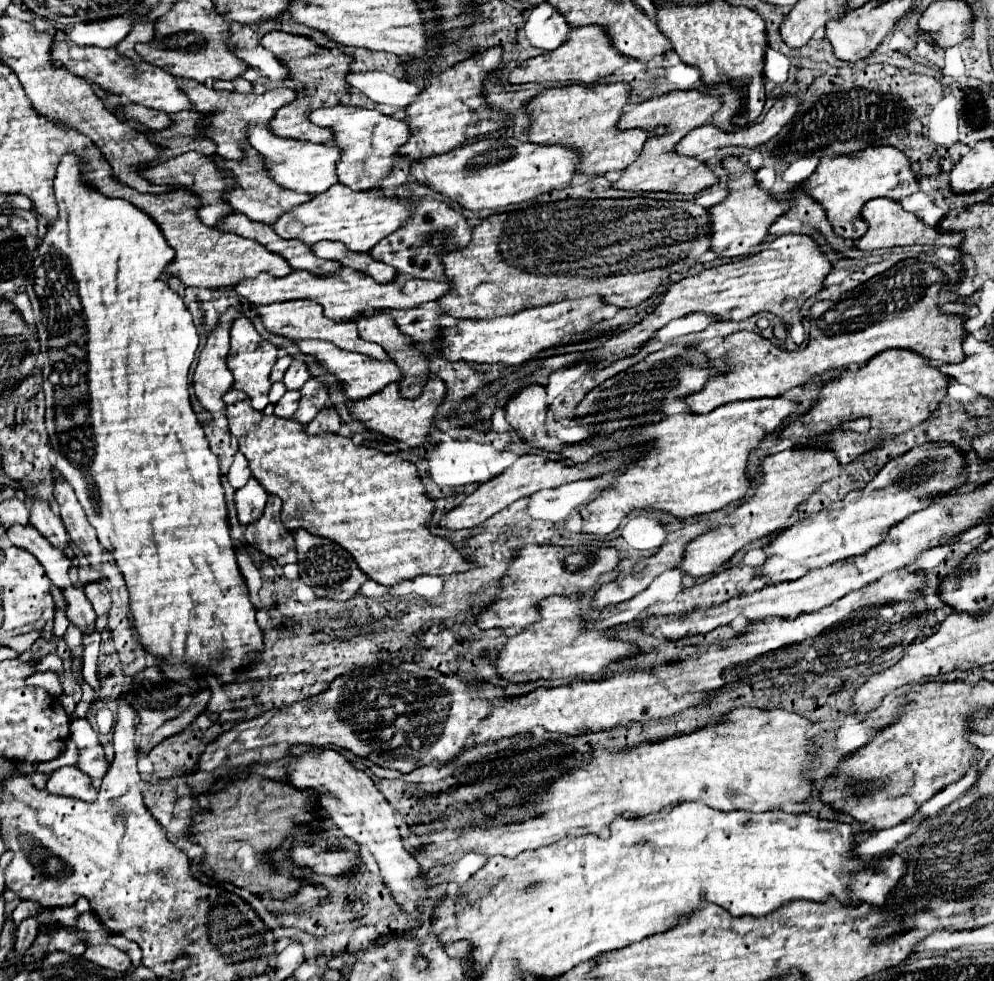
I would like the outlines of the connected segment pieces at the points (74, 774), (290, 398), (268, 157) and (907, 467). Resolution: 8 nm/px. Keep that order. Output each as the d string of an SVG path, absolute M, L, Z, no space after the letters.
M62 767L54 771L48 779L46 789L56 795L68 795L82 801L96 801L98 789L94 789L92 779L86 777L78 767Z
M286 391L286 395L276 405L274 415L284 417L284 419L290 419L294 415L294 411L298 409L298 401L300 401L300 391Z
M248 125L246 135L248 135L248 143L262 155L264 167L270 173L270 177L284 189L318 195L318 193L330 189L334 183L338 183L336 161L338 161L340 153L338 153L338 149L334 149L334 145L280 139L274 133L270 133L268 127L258 127L258 125Z
M924 443L902 457L888 461L882 471L860 491L848 493L842 501L832 503L818 515L798 521L784 529L766 547L766 561L756 571L766 585L784 583L804 577L812 569L832 565L840 559L866 553L866 549L886 539L890 527L908 515L926 509L940 493L948 493L966 479L964 455L948 443Z

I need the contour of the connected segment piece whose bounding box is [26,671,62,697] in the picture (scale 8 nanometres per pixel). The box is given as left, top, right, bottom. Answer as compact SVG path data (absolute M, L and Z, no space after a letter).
M38 671L38 673L34 673L34 675L30 677L30 681L26 681L26 683L50 691L54 697L60 697L60 695L62 695L60 677L58 677L54 671Z

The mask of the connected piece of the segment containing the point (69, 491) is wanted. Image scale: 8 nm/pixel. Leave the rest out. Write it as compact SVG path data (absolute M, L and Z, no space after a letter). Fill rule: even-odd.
M52 469L52 477L54 477L54 497L56 497L56 503L60 505L60 517L66 525L70 541L82 549L92 569L102 569L102 563L100 563L102 547L98 545L94 529L86 521L84 509L78 503L74 489L68 485L68 481L62 477L60 471Z

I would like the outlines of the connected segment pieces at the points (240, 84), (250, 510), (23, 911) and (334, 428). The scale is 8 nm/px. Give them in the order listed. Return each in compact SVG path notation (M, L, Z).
M238 77L234 81L216 81L214 89L226 89L226 91L236 91L236 93L250 93L252 91L252 83Z
M250 479L242 489L238 489L234 495L234 501L236 501L240 525L250 525L250 521L256 521L264 511L266 499L268 499L268 493L260 487L256 479Z
M21 901L17 908L11 914L16 929L24 919L33 916L36 913L37 909L37 903L32 901Z
M322 409L314 421L310 421L310 425L306 425L306 433L310 435L318 435L322 431L330 431L330 433L338 433L340 429L340 417L334 409Z

